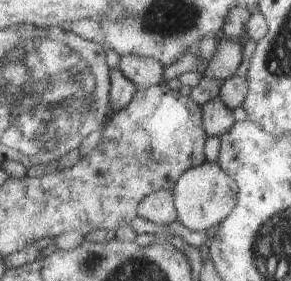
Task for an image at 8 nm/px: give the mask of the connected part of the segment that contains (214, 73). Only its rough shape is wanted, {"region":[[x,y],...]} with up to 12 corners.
{"region":[[225,37],[205,75],[227,82],[243,63],[243,42]]}

